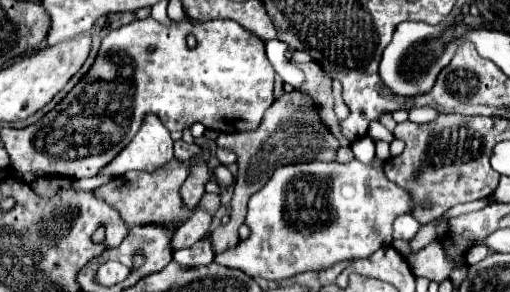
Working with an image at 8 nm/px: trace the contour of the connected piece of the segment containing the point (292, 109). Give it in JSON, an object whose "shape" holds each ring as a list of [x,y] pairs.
{"shape":[[[290,91],[278,97],[268,113],[264,115],[262,123],[244,133],[224,133],[216,139],[216,145],[222,149],[228,149],[236,153],[238,157],[238,181],[234,187],[234,197],[230,205],[230,221],[226,225],[216,227],[208,237],[212,241],[214,255],[220,255],[228,249],[234,249],[240,243],[238,237],[238,227],[246,219],[246,205],[252,193],[256,193],[266,181],[268,175],[278,167],[278,165],[290,165],[290,163],[308,163],[308,161],[336,161],[336,151],[340,147],[338,139],[328,131],[328,127],[316,117],[320,115],[320,107],[310,99],[308,93],[304,91]]]}

